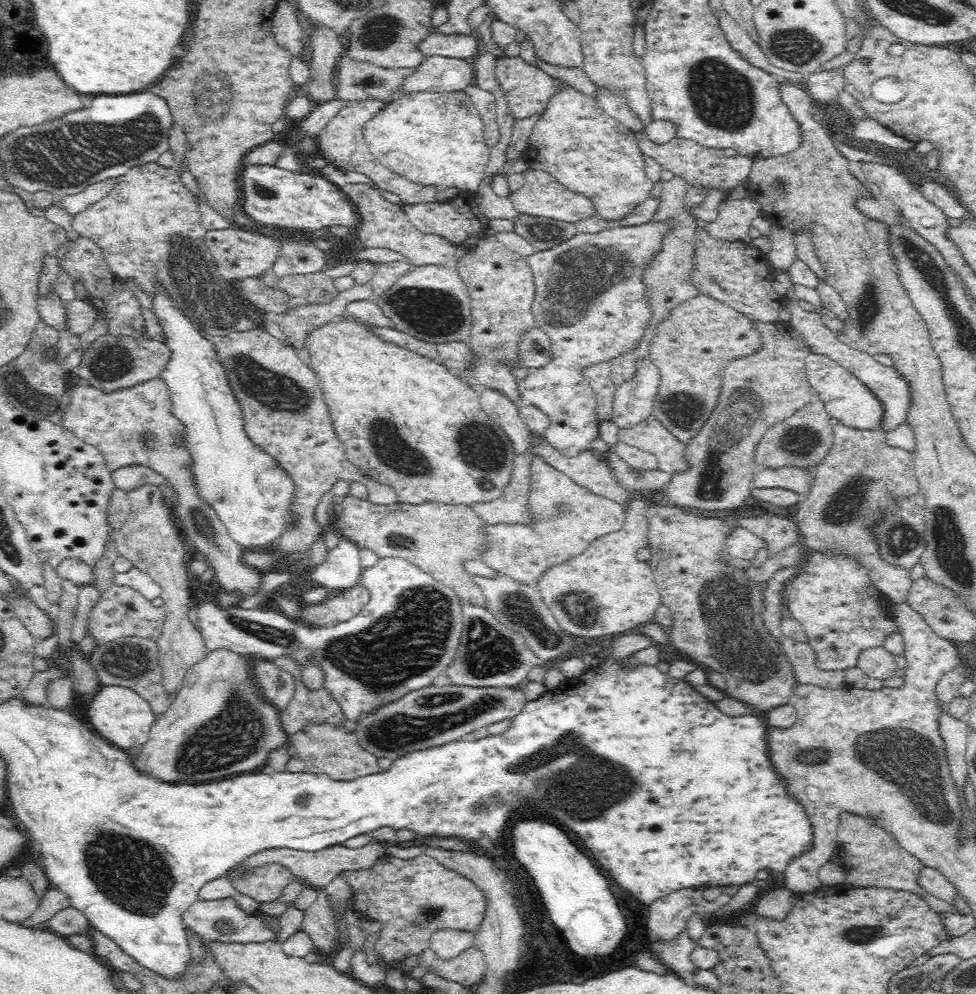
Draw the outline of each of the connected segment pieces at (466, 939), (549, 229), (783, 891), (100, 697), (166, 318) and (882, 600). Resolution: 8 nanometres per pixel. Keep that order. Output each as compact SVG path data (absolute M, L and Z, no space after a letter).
M440 927L428 937L429 948L446 959L456 956L464 947L473 942L474 933L466 929Z
M528 214L517 216L514 230L525 238L536 251L548 250L548 248L556 246L558 241L570 238L577 232L571 222Z
M776 888L760 894L755 900L752 914L754 917L778 920L784 918L793 905L796 894L789 888Z
M101 685L86 706L86 718L92 728L106 742L120 747L136 748L147 741L150 726L155 719L151 705L148 704L136 691L122 685Z
M159 288L153 296L153 314L166 335L165 343L171 350L170 358L160 374L168 384L171 411L184 423L186 436L184 445L192 457L192 474L195 476L197 491L213 508L224 526L228 537L238 546L246 549L252 547L268 547L280 538L280 533L291 523L291 514L287 510L289 498L293 495L293 482L280 470L270 456L257 447L251 446L242 428L241 413L235 403L234 395L228 387L225 372L221 364L215 362L214 346L206 340L198 328L173 307L166 292Z
M804 544L803 553L795 573L783 582L781 597L788 614L803 629L805 642L815 654L815 663L824 670L846 670L856 667L859 654L866 649L882 646L882 642L898 625L892 615L891 601L870 581L868 569L848 553L830 547L817 548Z

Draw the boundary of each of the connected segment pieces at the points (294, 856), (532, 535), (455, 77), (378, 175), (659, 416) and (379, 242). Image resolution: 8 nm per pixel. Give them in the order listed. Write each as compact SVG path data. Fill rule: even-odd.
M376 841L370 842L370 844L364 844L364 846L358 846L358 848L349 848L343 844L324 847L323 849L318 849L316 851L306 851L292 849L290 847L272 847L267 849L262 849L256 852L256 854L250 856L244 865L241 866L244 870L250 870L254 866L264 866L264 864L270 864L274 862L275 864L285 865L294 876L294 881L306 882L308 888L318 890L318 888L324 888L326 884L332 882L332 878L338 874L338 872L345 873L347 871L361 871L362 868L370 868L376 863L376 859L386 852L384 844Z
M537 456L531 460L528 486L530 509L538 517L538 521L524 526L487 525L486 535L489 536L490 547L482 552L480 558L498 574L522 584L533 585L546 569L574 560L574 554L582 553L582 548L586 549L599 536L618 530L624 522L626 505L589 492L586 494L585 490L581 490L567 476ZM560 502L570 502L568 510L564 513L556 509Z
M425 56L424 62L404 80L402 94L406 91L462 91L473 84L474 71L468 59Z
M364 99L342 105L331 116L331 119L328 119L328 122L320 129L316 136L316 144L320 155L330 165L365 174L372 182L376 182L378 188L398 196L400 202L404 202L404 204L436 201L436 194L441 187L436 185L422 186L392 172L388 167L372 157L367 145L363 141L362 125L367 120L370 120L376 114L376 111L380 110L384 105L384 101L376 99Z
M698 293L693 297L682 298L669 313L666 319L660 321L657 327L647 339L647 357L659 370L659 382L661 395L654 400L651 415L664 426L664 428L680 442L686 442L705 421L716 396L718 396L719 380L717 374L721 371L723 364L728 364L728 360L742 356L743 361L754 350L759 347L759 334L752 329L751 317L740 314L730 306L711 298L704 293Z
M364 182L346 184L340 189L355 206L357 214L360 214L361 223L358 228L358 242L356 246L364 248L384 248L390 251L400 252L411 265L445 265L455 261L456 249L459 245L446 240L440 235L431 235L416 230L406 218L403 208L398 204L388 202L380 193L380 189Z

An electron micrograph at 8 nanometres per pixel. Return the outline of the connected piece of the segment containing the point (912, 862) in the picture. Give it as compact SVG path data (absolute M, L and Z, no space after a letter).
M840 810L840 814L836 816L836 848L844 850L844 860L842 860L846 872L844 886L876 886L905 890L924 898L934 911L958 913L956 905L930 896L914 884L918 878L915 873L920 870L922 864L869 818Z

